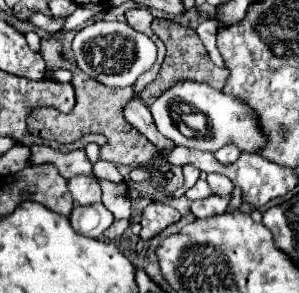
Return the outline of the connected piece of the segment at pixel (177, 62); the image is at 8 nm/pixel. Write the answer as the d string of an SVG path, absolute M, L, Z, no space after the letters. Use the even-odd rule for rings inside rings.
M154 20L152 22L152 30L154 34L164 42L166 46L166 58L162 62L162 68L158 72L158 76L138 94L138 98L150 106L158 96L162 96L168 88L172 88L176 82L182 82L182 80L192 80L192 82L204 82L204 84L210 84L212 88L218 88L222 90L224 88L224 82L226 82L226 68L218 68L212 64L212 60L208 58L196 30L192 28L186 28L186 26L180 26L176 22L170 22L170 20Z

